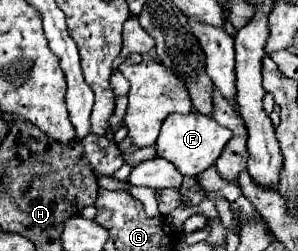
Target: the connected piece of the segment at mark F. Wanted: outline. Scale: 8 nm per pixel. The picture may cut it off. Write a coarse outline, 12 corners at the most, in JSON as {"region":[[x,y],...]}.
{"region":[[172,113],[158,157],[196,177],[214,165],[232,131],[210,115]]}

